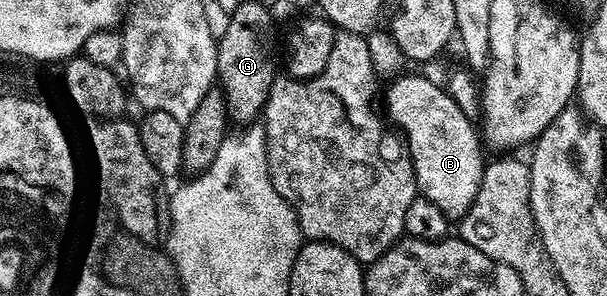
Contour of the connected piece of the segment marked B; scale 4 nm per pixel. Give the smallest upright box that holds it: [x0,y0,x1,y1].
[386,75,485,220]

